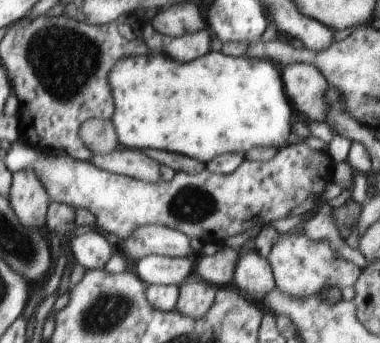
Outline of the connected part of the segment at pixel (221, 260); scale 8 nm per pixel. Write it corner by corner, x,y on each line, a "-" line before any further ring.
228,246
221,248
210,256
204,256
195,269
195,273
186,281
202,279
210,281
217,287
229,286
232,283
232,272
236,267
238,249
234,250

